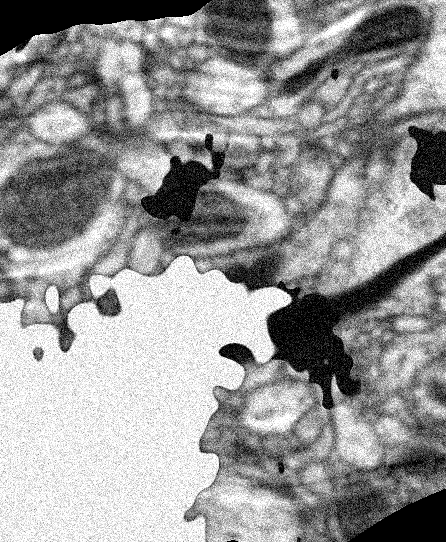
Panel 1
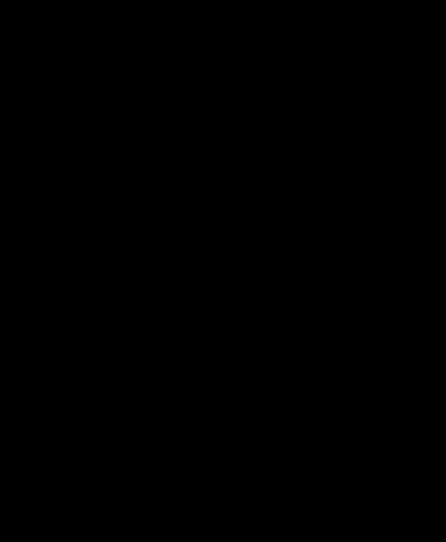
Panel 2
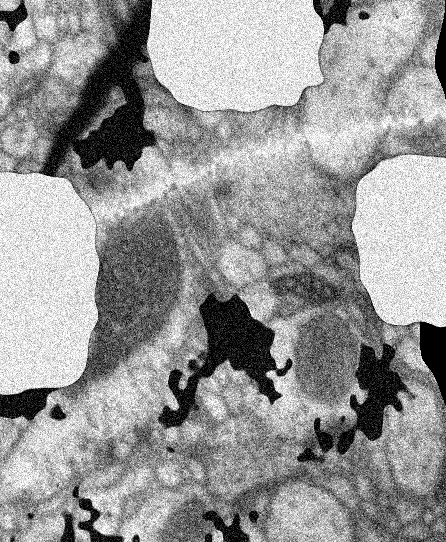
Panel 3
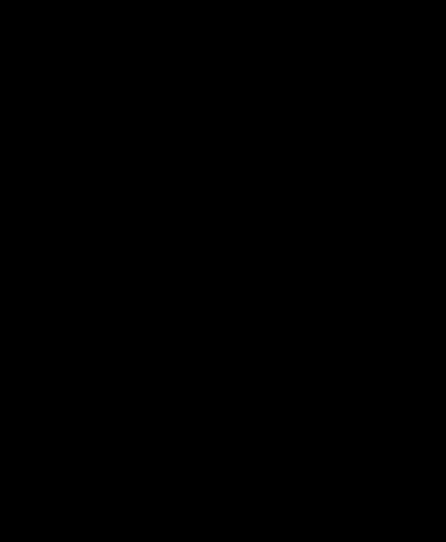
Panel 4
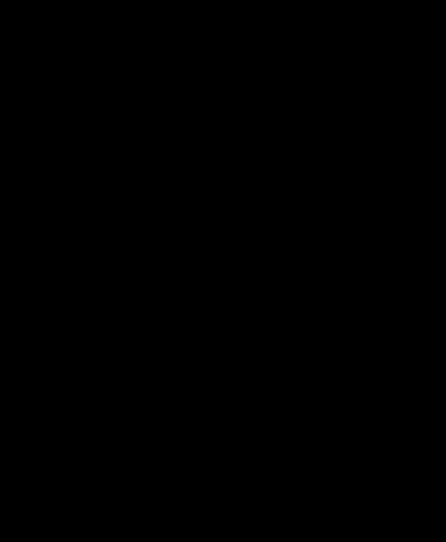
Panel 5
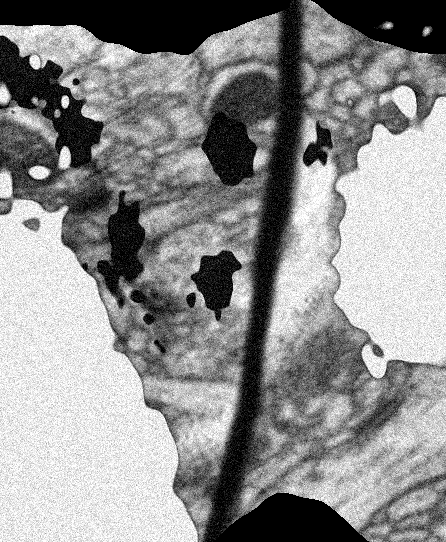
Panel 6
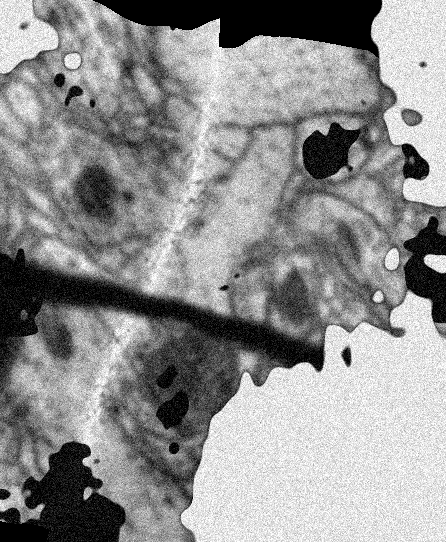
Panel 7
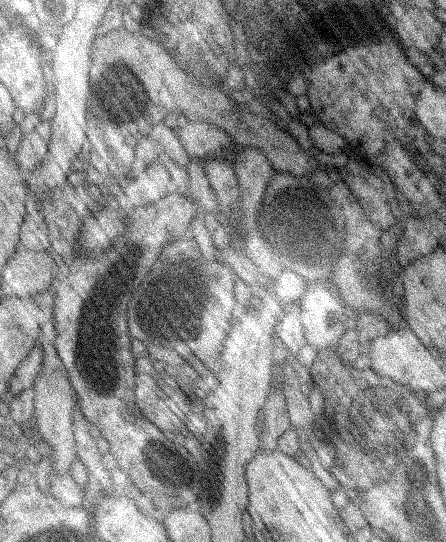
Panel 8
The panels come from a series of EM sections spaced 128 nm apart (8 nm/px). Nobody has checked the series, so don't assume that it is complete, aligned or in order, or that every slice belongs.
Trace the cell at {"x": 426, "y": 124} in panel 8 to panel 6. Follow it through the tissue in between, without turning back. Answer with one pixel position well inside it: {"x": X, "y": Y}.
{"x": 422, "y": 498}

